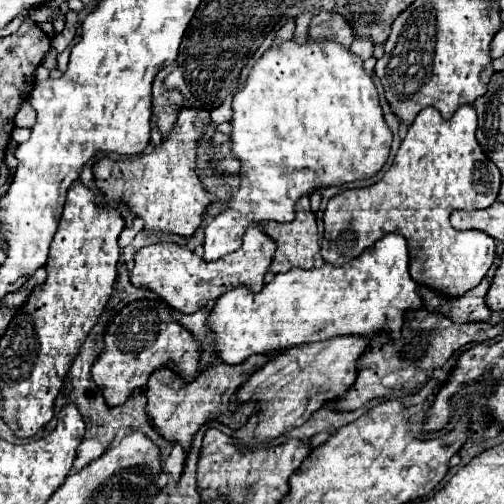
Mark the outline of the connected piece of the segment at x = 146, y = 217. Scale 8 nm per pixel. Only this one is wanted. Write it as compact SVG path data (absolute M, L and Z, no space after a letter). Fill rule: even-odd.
M179 107L177 121L169 131L169 137L151 149L151 153L119 157L119 159L99 159L93 165L93 175L99 189L105 193L107 201L123 201L131 207L135 215L145 221L145 229L177 233L191 237L201 225L205 207L215 201L215 195L207 193L195 173L195 147L209 123L207 109Z

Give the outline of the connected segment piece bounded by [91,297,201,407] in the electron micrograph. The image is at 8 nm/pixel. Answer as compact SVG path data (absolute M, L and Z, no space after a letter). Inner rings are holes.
M139 299L125 305L111 321L103 337L105 347L91 367L93 381L99 385L107 405L115 407L125 403L133 389L145 387L149 375L163 365L169 365L185 381L193 381L197 377L201 359L197 337L175 321L171 313L173 309L163 299Z

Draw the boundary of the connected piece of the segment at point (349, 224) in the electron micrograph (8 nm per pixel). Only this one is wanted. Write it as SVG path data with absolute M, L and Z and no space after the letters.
M461 105L451 121L445 121L435 107L421 109L415 121L409 125L407 135L393 159L393 165L377 183L373 183L371 187L345 189L329 199L323 213L325 235L321 257L327 263L341 265L359 257L361 251L371 247L379 237L387 233L401 233L409 245L411 277L417 283L429 285L445 295L463 295L465 291L477 287L495 259L495 241L481 231L457 231L455 227L451 227L449 215L453 209L483 209L495 203L503 177L481 149L475 131L477 111L473 105Z

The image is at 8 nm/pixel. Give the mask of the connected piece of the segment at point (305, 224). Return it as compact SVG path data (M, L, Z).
M309 197L295 203L295 219L289 223L265 221L263 231L275 239L277 251L271 261L273 273L285 273L291 267L309 269L313 267L315 255L319 253L319 235L315 215L309 207Z

